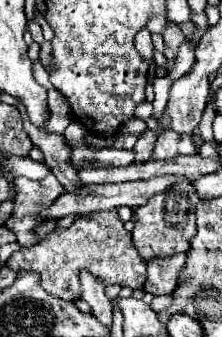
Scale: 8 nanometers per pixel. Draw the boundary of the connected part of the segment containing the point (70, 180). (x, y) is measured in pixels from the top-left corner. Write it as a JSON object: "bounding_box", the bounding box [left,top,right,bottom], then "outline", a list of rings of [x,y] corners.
{"bounding_box":[17,102,81,190],"outline":[[[17,102],[17,108],[21,112],[23,118],[23,126],[31,138],[31,142],[35,146],[41,148],[41,152],[45,154],[45,164],[51,164],[53,174],[57,176],[57,180],[65,186],[65,190],[77,188],[81,186],[79,178],[77,178],[77,170],[71,168],[69,164],[69,156],[71,156],[71,146],[65,142],[63,134],[53,134],[47,130],[47,122],[43,126],[35,126],[33,122],[29,122],[27,110],[23,108],[21,102]]]}

